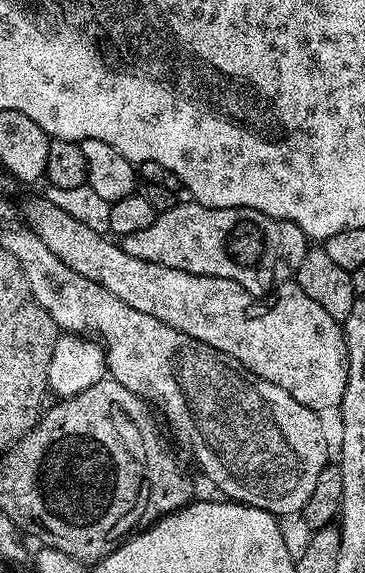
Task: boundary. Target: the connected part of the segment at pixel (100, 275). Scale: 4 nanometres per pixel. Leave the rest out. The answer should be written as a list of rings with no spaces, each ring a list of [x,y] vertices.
[[[36,200],[29,206],[26,224],[34,234],[38,234],[38,238],[42,238],[42,242],[46,242],[46,250],[50,250],[50,254],[62,258],[62,262],[66,262],[70,270],[82,274],[82,278],[90,278],[90,282],[102,285],[110,294],[114,294],[114,298],[126,302],[126,306],[142,310],[142,314],[150,314],[150,318],[158,318],[158,322],[166,322],[166,326],[174,326],[174,330],[190,338],[229,352],[235,360],[242,362],[242,366],[266,378],[266,382],[282,386],[282,390],[286,390],[290,398],[298,398],[302,406],[324,414],[327,408],[339,409],[344,401],[348,385],[348,347],[341,321],[326,314],[326,310],[322,310],[322,306],[318,306],[318,302],[314,302],[314,298],[310,298],[300,284],[280,284],[274,292],[257,298],[238,286],[238,282],[230,282],[226,278],[199,276],[186,270],[142,262],[142,258],[126,254],[119,243],[111,239],[103,240],[86,221],[71,216],[66,209],[48,200]]]

